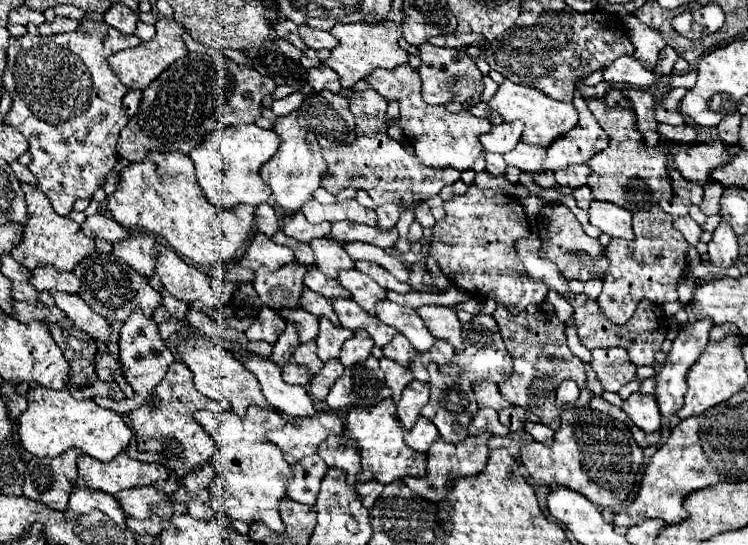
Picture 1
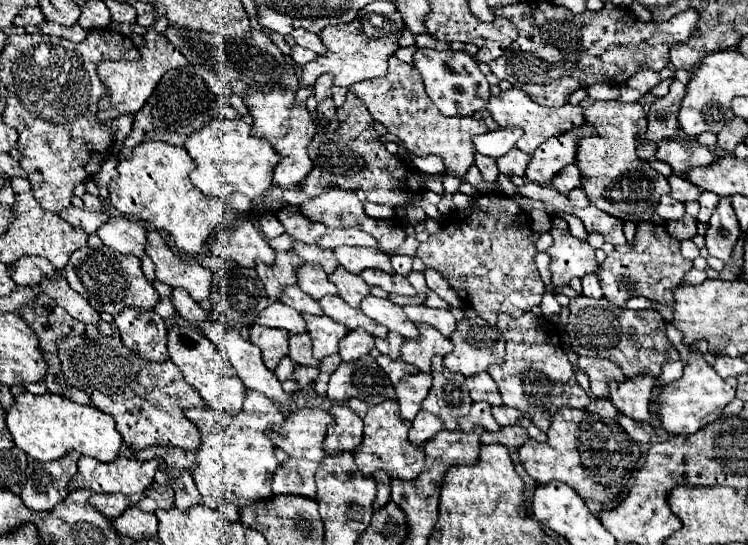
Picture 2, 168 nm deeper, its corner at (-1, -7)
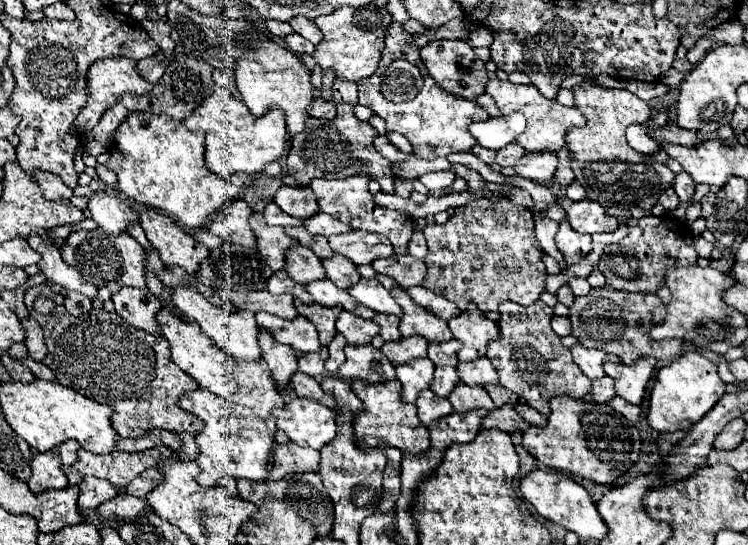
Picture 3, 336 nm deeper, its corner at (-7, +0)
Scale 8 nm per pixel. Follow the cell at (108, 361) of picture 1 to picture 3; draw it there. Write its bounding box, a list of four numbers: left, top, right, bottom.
[25,283,203,437]

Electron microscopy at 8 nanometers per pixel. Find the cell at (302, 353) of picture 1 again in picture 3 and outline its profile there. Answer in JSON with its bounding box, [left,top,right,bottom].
[255,311,321,353]

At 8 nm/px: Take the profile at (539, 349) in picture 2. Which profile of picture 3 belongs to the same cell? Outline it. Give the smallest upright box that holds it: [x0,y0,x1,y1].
[487,299,591,415]

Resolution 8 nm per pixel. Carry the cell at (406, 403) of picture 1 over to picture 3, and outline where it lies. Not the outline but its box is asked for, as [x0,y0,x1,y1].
[395,357,435,403]

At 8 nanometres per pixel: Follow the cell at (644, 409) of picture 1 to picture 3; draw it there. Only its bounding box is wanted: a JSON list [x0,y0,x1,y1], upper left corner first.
[603,357,655,405]

